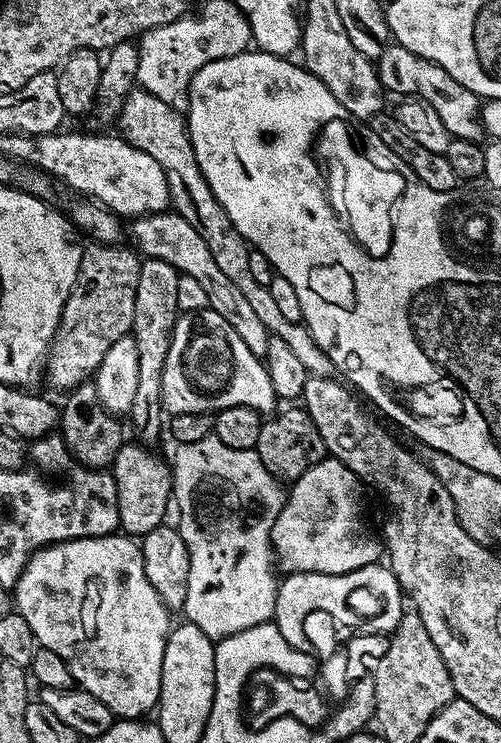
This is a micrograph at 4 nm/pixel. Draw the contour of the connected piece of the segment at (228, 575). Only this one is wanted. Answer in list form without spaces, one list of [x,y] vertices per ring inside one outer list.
[[[215,434],[202,438],[198,442],[179,445],[175,449],[176,457],[171,457],[170,467],[172,470],[172,494],[174,497],[174,512],[180,515],[178,527],[182,538],[188,547],[190,554],[190,574],[188,575],[188,585],[186,586],[186,598],[184,599],[183,615],[186,614],[187,623],[198,626],[202,634],[206,634],[214,642],[219,642],[230,634],[236,634],[238,630],[248,630],[250,626],[269,623],[276,614],[276,590],[278,587],[277,577],[272,577],[274,572],[274,553],[272,550],[272,527],[278,518],[278,514],[284,509],[286,492],[281,481],[276,480],[262,466],[262,458],[258,458],[255,450],[230,450],[226,442],[222,442]]]

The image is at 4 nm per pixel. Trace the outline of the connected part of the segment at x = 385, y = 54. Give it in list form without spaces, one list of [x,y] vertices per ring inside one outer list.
[[[395,42],[384,47],[375,65],[376,72],[380,75],[380,84],[385,90],[389,93],[397,92],[400,96],[417,96],[422,103],[429,104],[433,114],[440,119],[441,126],[449,132],[449,137],[479,141],[485,135],[484,126],[480,122],[481,97],[450,78],[450,74],[446,74],[442,66],[414,54],[414,50],[406,50],[406,46]]]

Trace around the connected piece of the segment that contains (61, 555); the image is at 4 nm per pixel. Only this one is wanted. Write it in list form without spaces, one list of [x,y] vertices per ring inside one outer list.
[[[127,534],[91,536],[37,548],[16,583],[14,608],[26,618],[37,645],[54,650],[66,662],[73,681],[104,702],[116,718],[144,718],[151,708],[153,711],[159,705],[170,609],[162,602],[158,590],[150,586],[139,543],[133,537]]]

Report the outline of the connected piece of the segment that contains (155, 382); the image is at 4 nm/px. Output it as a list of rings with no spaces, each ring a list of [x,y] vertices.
[[[146,258],[141,261],[137,297],[134,300],[134,322],[131,335],[138,346],[138,387],[131,403],[128,418],[138,434],[137,439],[145,445],[155,445],[160,436],[162,418],[161,402],[162,370],[165,368],[166,354],[172,341],[172,330],[180,314],[178,306],[178,278],[180,273],[164,259]]]

